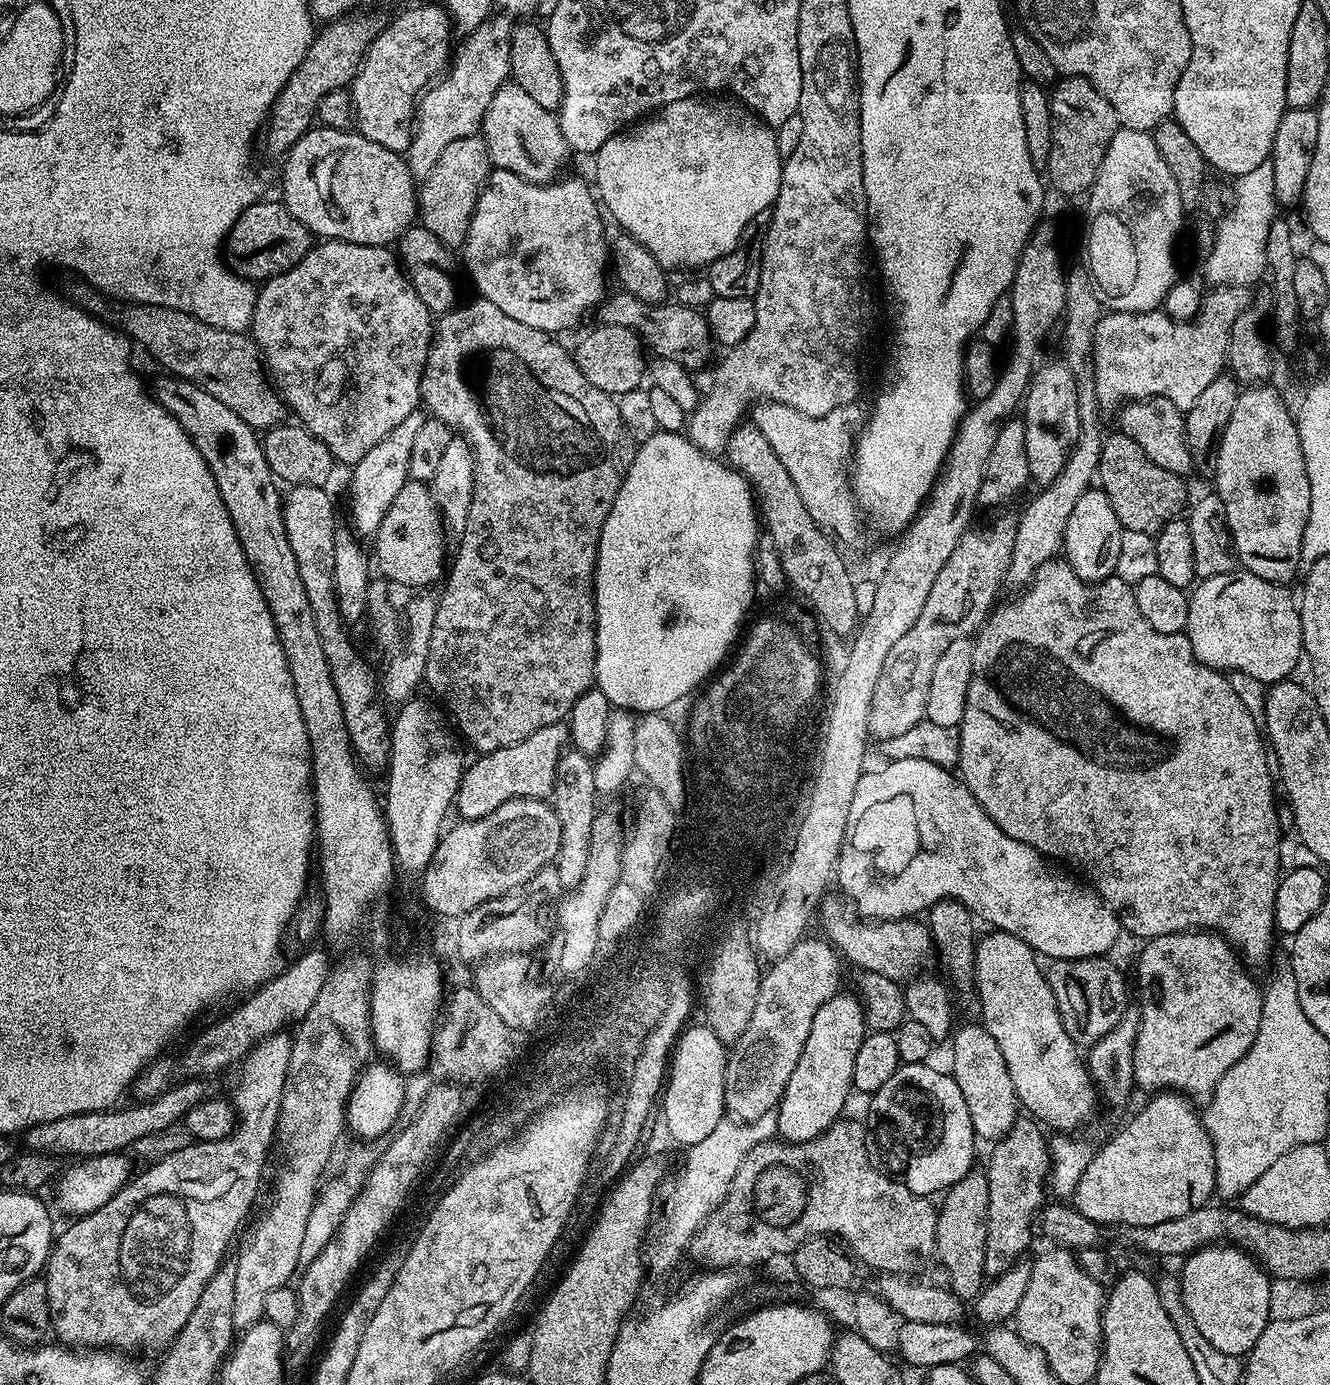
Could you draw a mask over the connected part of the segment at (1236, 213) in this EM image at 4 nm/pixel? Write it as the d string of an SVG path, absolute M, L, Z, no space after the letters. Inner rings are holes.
M1270 160L1249 173L1233 179L1232 200L1226 214L1215 225L1214 248L1210 257L1203 261L1202 268L1209 285L1213 287L1248 286L1267 269L1266 242L1270 226L1276 219L1274 170Z

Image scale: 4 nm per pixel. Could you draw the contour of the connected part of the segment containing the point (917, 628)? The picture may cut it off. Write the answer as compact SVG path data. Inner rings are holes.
M1000 516L989 528L969 527L964 537L954 546L954 554L946 558L934 587L926 597L922 614L894 642L894 650L886 654L882 672L878 674L878 686L872 692L872 715L868 719L868 733L878 742L900 737L926 717L926 698L930 698L930 682L934 678L934 666L938 658L958 638L969 638L989 619L996 595L1005 587L1007 568L1014 550L1017 521Z

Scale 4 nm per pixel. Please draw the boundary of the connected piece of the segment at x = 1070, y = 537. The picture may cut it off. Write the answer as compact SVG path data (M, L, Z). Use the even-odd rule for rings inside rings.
M1099 487L1088 488L1075 503L1074 510L1066 522L1062 552L1068 565L1086 584L1106 580L1109 576L1116 575L1121 543L1122 529L1110 506L1110 498L1106 498L1106 494Z

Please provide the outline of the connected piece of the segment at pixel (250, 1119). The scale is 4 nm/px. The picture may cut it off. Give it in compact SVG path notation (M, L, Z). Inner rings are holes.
M277 1034L268 1036L259 1044L252 1047L251 1052L244 1057L239 1065L240 1077L236 1080L236 1089L230 1095L230 1103L236 1110L238 1126L233 1130L231 1136L222 1138L218 1142L193 1142L173 1152L171 1155L162 1155L144 1173L133 1175L128 1184L118 1195L110 1198L106 1206L94 1210L88 1216L82 1216L71 1221L72 1224L64 1233L55 1237L52 1251L48 1253L48 1263L43 1269L42 1278L46 1282L46 1298L48 1309L52 1315L50 1325L51 1331L56 1332L55 1339L61 1345L71 1346L82 1350L82 1342L118 1342L118 1350L124 1354L136 1354L139 1348L167 1349L172 1339L186 1326L186 1318L194 1306L198 1306L198 1298L202 1298L202 1290L206 1290L206 1282L214 1278L229 1255L228 1247L236 1236L236 1231L244 1224L248 1215L251 1217L252 1203L260 1192L260 1175L264 1172L264 1163L268 1160L268 1147L273 1147L276 1134L276 1122L280 1117L280 1099L286 1082L286 1074L290 1066L290 1050L292 1049L292 1036L288 1034ZM148 1186L176 1186L176 1194L182 1200L182 1204L188 1206L190 1212L194 1212L194 1220L190 1226L194 1230L188 1230L194 1240L188 1240L192 1248L186 1248L186 1252L194 1258L186 1260L186 1270L194 1278L182 1278L176 1292L168 1294L156 1304L140 1306L140 1302L130 1300L126 1296L126 1288L118 1280L118 1264L116 1264L116 1250L118 1250L118 1232L120 1222L126 1222L130 1210L138 1200L142 1200L148 1192Z

